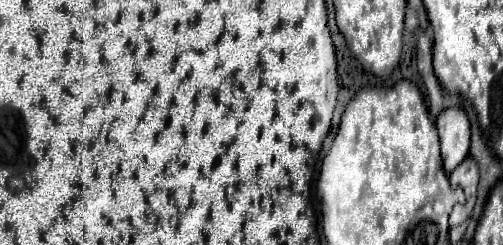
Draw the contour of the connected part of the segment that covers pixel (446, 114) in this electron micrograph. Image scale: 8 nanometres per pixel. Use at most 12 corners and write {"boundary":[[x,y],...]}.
{"boundary":[[446,108],[436,120],[442,164],[452,172],[468,156],[470,122]]}

